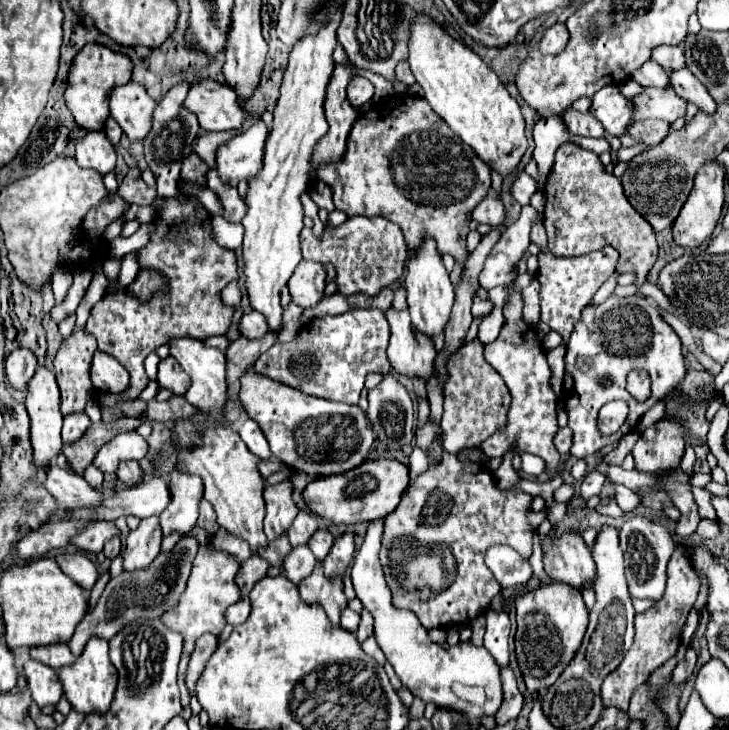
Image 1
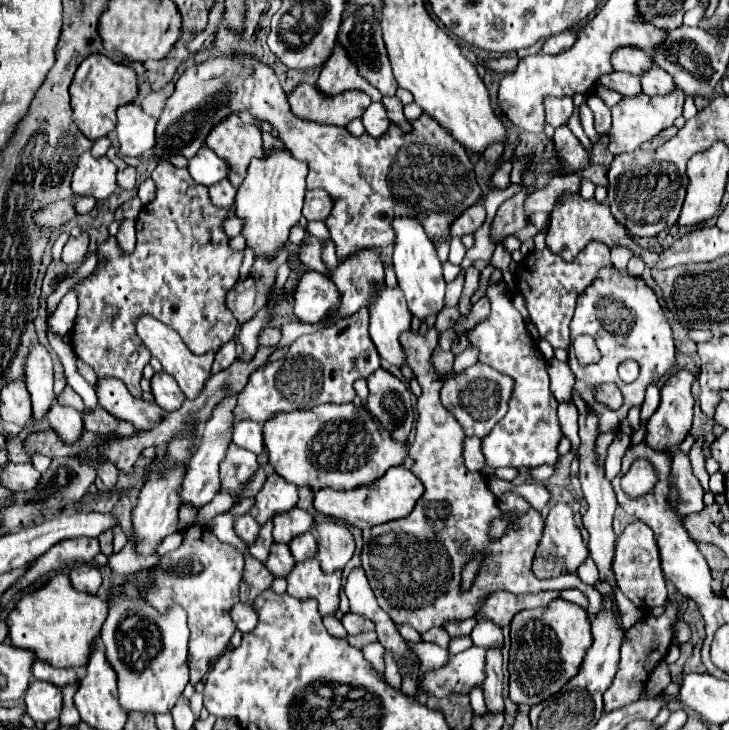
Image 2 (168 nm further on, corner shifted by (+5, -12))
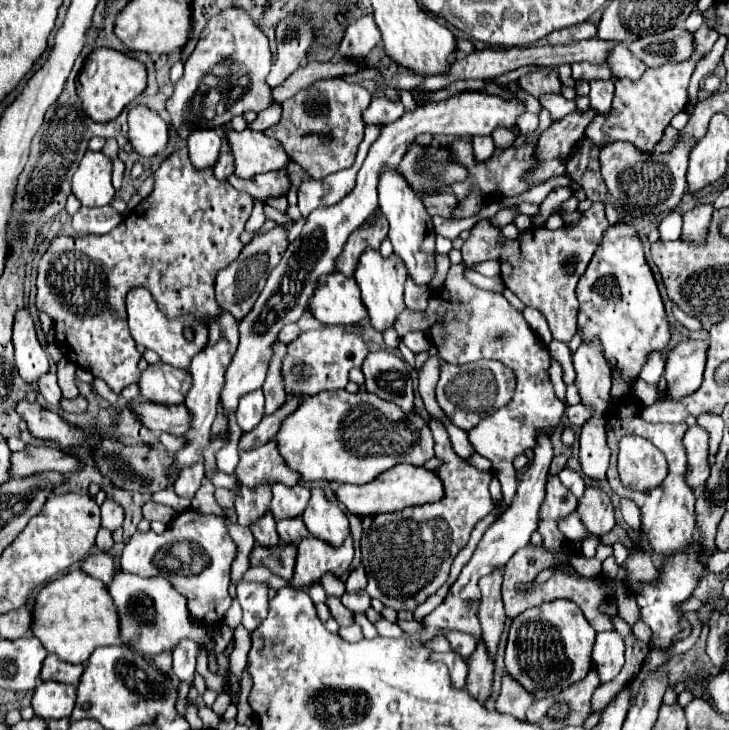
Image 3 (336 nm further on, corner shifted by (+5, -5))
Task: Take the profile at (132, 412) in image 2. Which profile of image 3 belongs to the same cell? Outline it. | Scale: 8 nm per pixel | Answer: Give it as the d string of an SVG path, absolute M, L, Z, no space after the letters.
M149 401L143 403L129 403L135 413L141 417L141 421L157 431L157 433L171 433L171 435L183 435L185 429L189 429L189 411L185 409L185 405L155 405Z

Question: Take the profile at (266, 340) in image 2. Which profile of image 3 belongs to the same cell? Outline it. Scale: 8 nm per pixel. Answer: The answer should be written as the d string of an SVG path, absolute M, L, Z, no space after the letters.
M285 325L285 327L281 329L281 333L279 333L279 341L285 343L285 345L289 345L289 343L295 341L299 335L301 335L301 329L299 329L297 325Z

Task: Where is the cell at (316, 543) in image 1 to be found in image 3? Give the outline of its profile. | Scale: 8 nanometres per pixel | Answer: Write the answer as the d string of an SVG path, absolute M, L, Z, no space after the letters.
M299 517L277 521L277 533L283 543L295 543L295 541L309 535L309 531L305 529L305 523Z

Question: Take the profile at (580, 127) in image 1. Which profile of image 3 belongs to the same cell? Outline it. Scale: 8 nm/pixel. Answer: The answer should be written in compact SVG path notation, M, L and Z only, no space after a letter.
M555 67L529 71L519 77L519 85L533 97L539 97L543 93L561 93L561 81Z

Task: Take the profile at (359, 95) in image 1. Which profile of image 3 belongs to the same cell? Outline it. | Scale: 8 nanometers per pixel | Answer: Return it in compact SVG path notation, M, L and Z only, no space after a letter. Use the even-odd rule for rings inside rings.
M341 77L321 79L303 87L295 97L283 101L281 121L265 131L267 137L277 139L289 157L301 165L311 179L325 179L331 173L347 169L353 165L357 147L365 133L363 111L369 107L371 95L367 89L355 83L347 83ZM329 135L331 139L323 143L319 137Z

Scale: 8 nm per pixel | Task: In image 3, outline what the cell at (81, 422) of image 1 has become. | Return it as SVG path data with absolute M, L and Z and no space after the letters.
M45 373L45 377L39 377L37 387L39 387L39 393L45 397L47 403L59 405L59 401L61 401L61 389L57 385L57 375L55 373Z

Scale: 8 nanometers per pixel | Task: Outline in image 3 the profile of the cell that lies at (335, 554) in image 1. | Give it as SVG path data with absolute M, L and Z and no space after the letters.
M313 487L311 489L311 499L301 515L305 521L307 529L311 535L331 543L331 545L341 545L343 539L349 533L349 521L343 509L331 501L327 501L323 489Z

